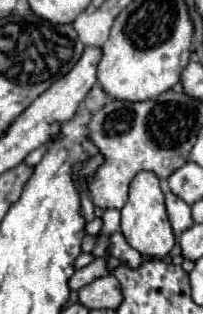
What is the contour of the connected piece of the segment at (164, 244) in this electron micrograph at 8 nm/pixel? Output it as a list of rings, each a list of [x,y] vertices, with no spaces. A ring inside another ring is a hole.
[[[139,172],[129,186],[129,200],[121,208],[121,232],[125,240],[139,250],[143,256],[165,258],[175,246],[175,234],[167,218],[167,210],[163,204],[163,192],[159,186],[159,178],[153,172]]]

